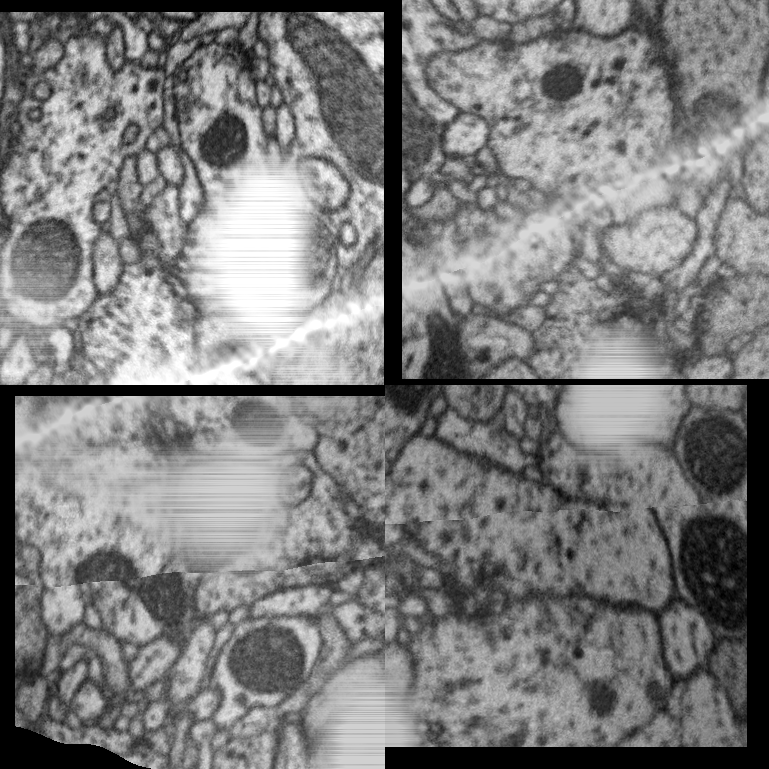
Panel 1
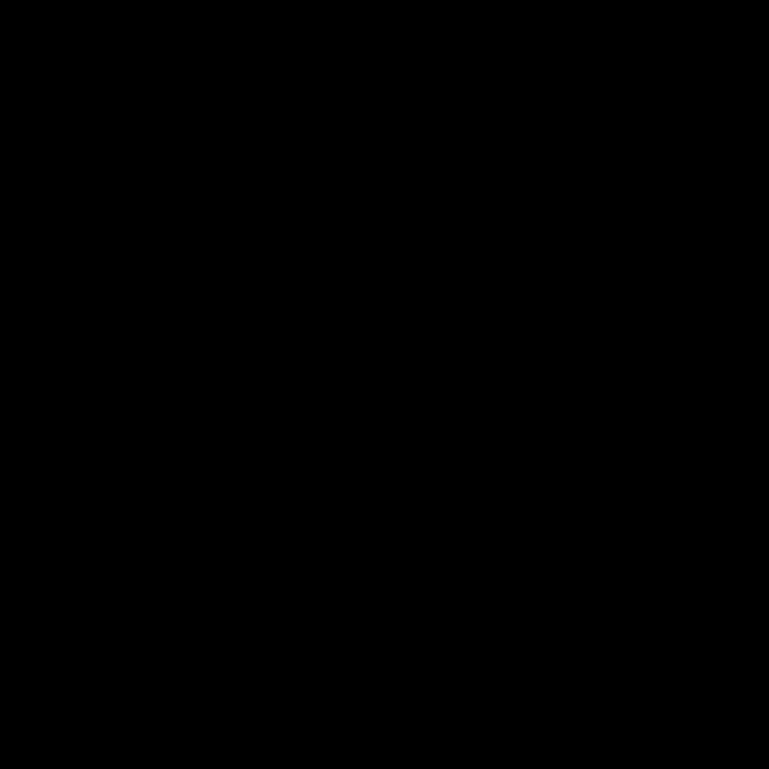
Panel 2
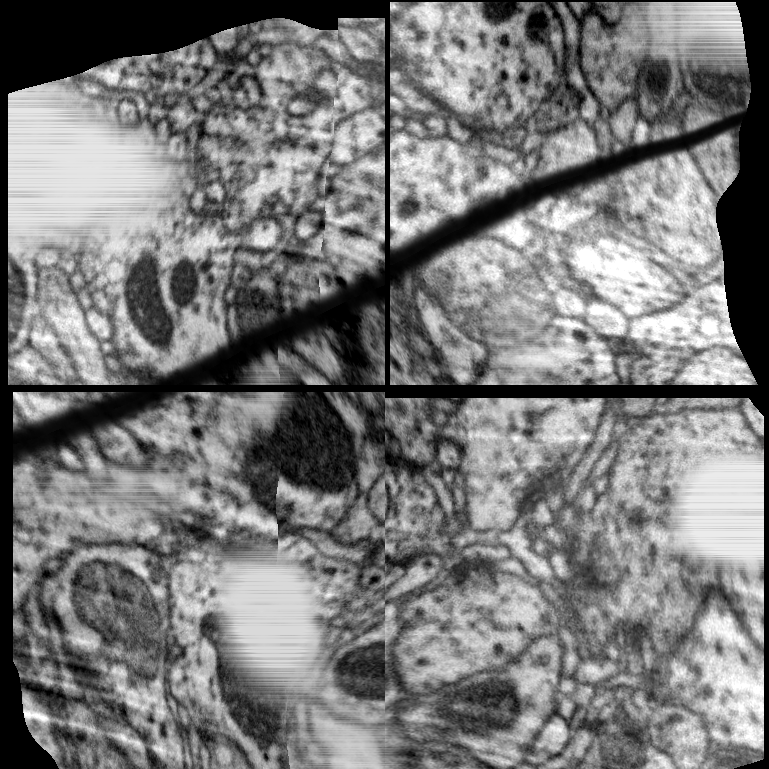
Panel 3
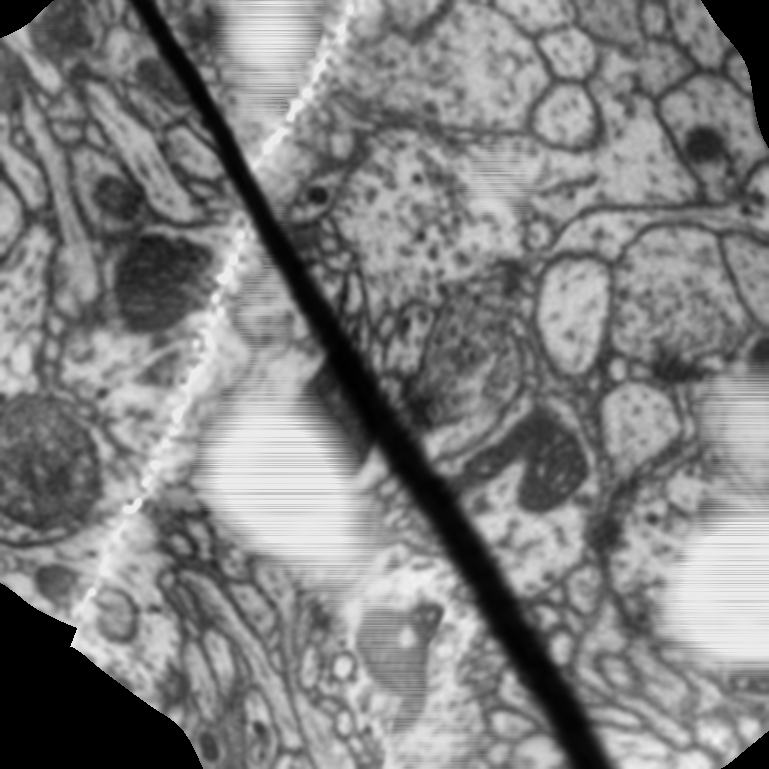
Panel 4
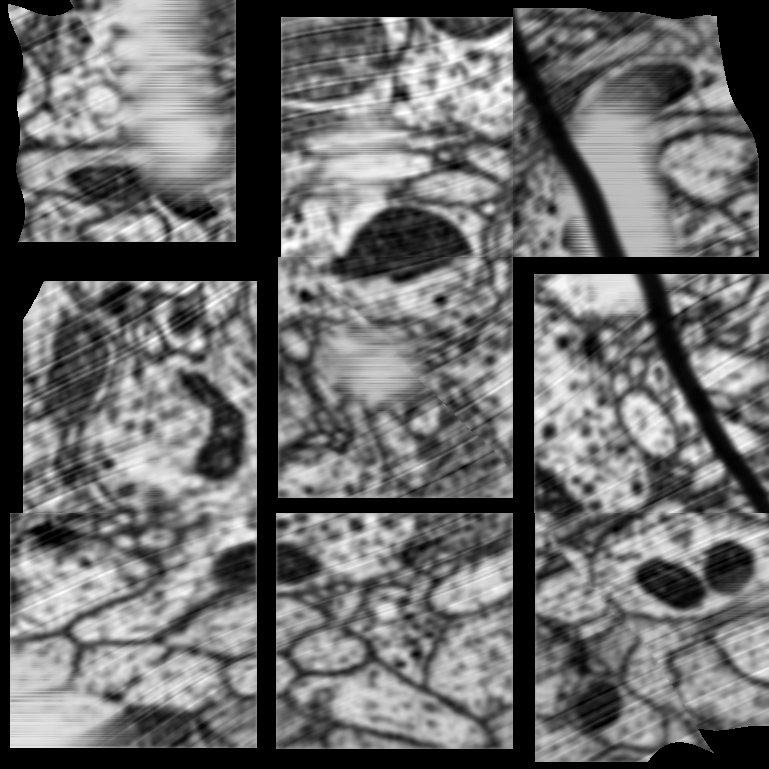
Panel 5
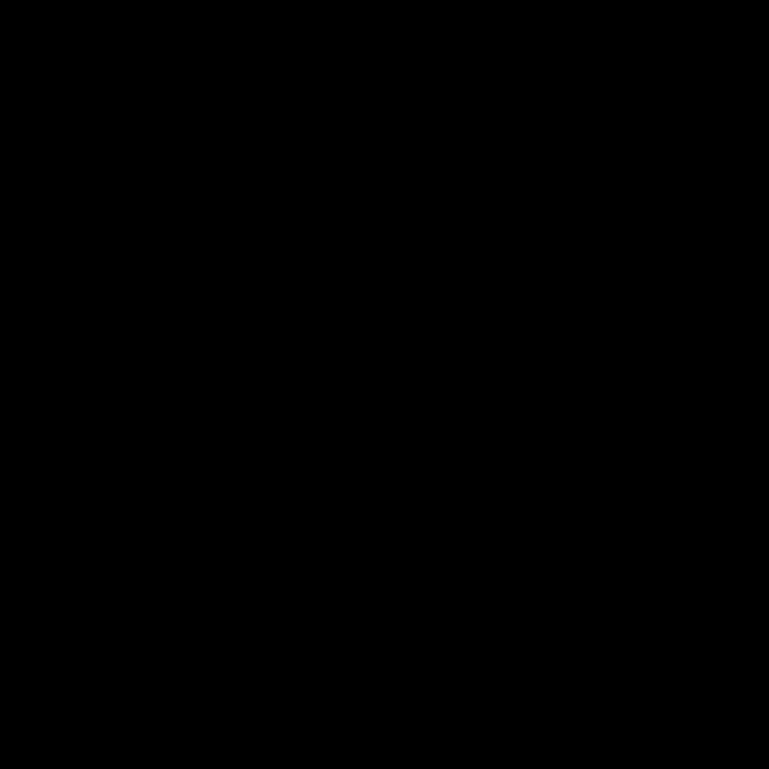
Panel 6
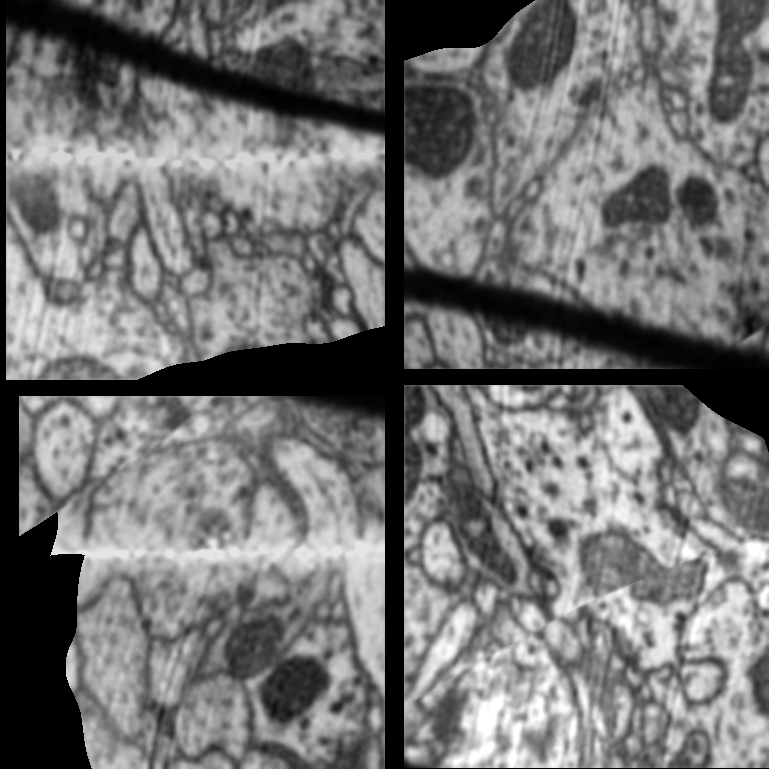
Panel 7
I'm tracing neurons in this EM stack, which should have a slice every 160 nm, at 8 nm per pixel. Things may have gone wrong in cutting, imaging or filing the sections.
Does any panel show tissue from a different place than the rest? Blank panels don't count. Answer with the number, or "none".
none

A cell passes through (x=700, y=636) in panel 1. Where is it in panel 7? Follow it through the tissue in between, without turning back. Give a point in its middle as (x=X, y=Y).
(x=413, y=348)

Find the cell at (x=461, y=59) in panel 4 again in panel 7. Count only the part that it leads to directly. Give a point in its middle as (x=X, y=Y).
(x=455, y=336)

